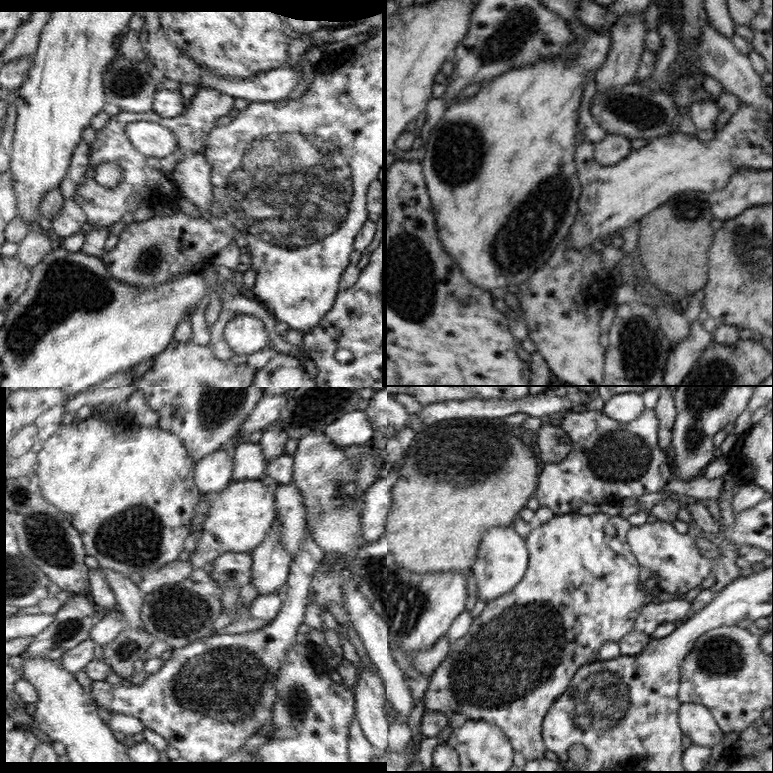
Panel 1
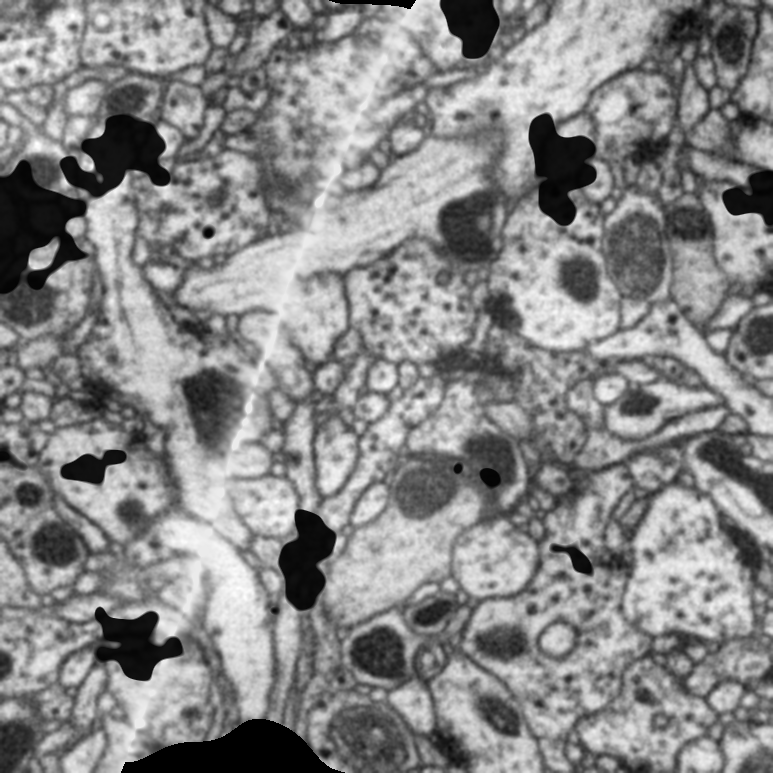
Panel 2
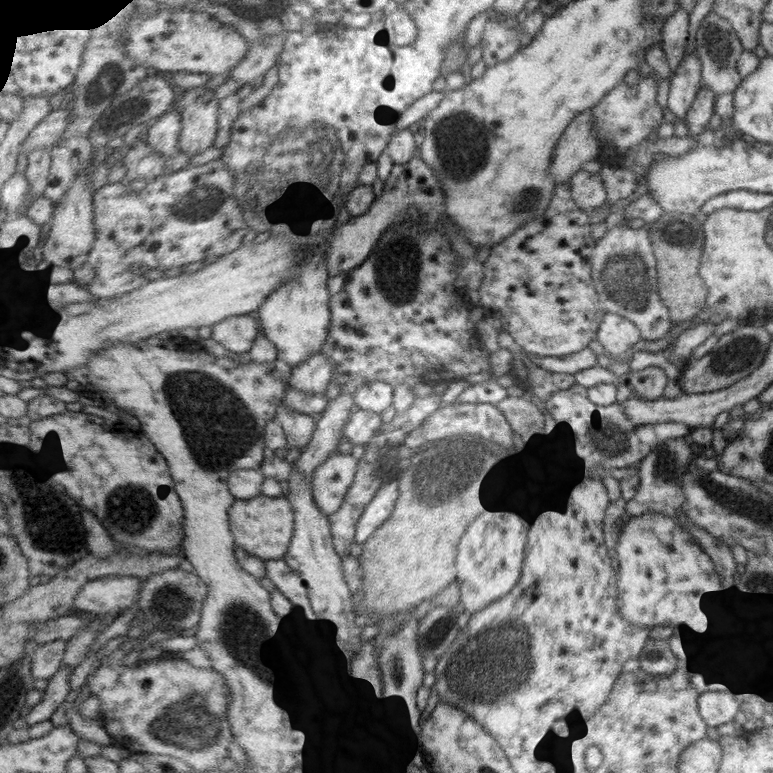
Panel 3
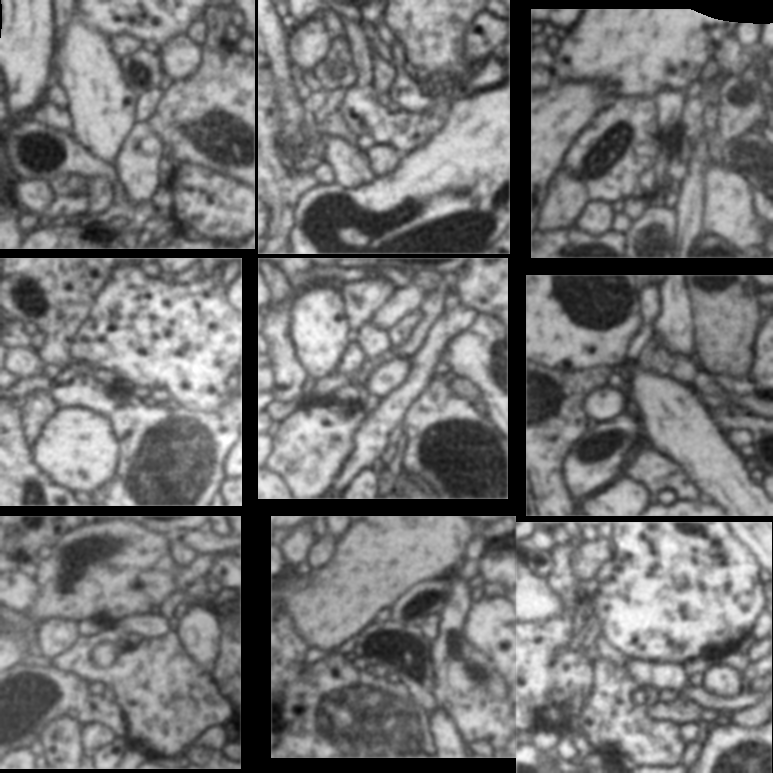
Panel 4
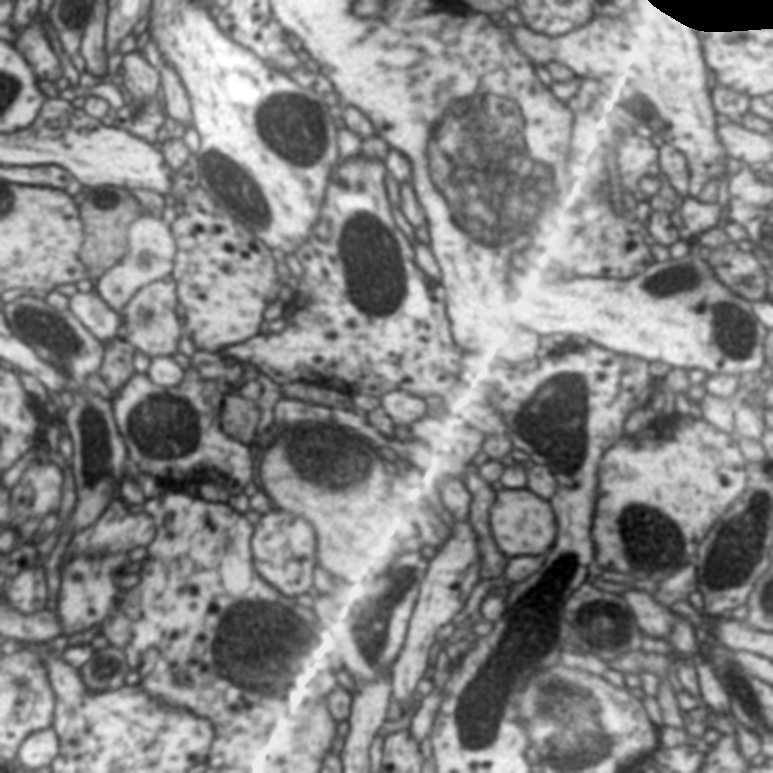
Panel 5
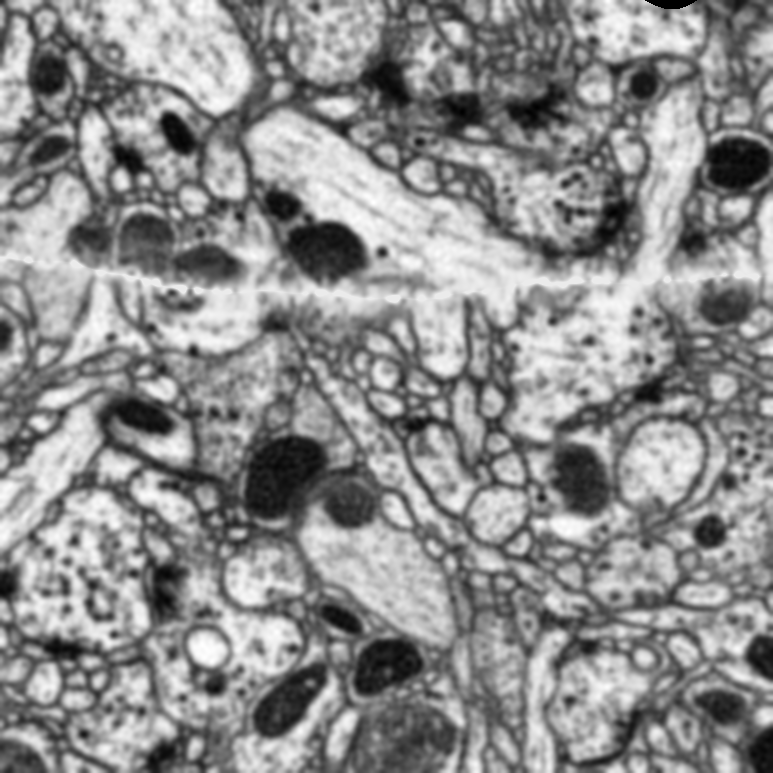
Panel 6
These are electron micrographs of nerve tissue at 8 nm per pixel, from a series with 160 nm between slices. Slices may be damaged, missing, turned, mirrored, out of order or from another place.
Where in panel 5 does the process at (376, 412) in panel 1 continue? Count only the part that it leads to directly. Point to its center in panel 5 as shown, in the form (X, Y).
(403, 408)

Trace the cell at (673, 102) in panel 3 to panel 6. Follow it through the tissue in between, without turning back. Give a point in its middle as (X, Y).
(96, 149)

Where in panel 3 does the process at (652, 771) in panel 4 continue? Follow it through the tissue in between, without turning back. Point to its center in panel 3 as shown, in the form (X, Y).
(700, 762)

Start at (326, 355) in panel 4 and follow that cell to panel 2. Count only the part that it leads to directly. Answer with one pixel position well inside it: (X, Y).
(319, 314)

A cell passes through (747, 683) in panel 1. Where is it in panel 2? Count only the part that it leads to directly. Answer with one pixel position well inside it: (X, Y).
(742, 661)

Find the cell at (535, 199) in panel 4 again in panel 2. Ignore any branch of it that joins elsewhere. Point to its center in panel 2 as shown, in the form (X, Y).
(444, 192)

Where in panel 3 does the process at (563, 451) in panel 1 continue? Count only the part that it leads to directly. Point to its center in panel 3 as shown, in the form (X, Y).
(527, 420)

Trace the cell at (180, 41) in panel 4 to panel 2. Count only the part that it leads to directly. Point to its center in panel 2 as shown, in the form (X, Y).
(185, 105)

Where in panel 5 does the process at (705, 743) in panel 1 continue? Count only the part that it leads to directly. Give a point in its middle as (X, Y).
(40, 748)

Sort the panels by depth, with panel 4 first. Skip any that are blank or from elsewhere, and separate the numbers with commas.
4, 6, 2, 3, 5, 1

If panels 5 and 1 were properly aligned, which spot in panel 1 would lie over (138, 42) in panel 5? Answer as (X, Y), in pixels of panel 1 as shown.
(662, 40)

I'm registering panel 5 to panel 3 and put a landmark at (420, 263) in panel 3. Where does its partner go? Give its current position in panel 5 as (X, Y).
(347, 255)

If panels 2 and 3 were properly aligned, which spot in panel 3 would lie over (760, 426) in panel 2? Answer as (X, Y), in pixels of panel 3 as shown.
(730, 440)

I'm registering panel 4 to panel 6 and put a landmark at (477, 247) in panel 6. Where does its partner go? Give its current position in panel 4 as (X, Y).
(298, 242)

